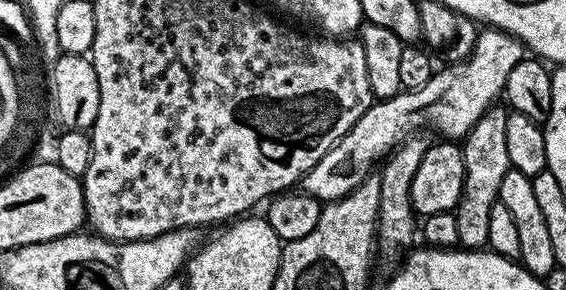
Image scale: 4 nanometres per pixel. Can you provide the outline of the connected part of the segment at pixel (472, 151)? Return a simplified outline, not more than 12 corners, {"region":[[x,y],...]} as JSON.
{"region":[[505,106],[460,143],[466,176],[453,212],[459,244],[487,246],[508,161]]}

